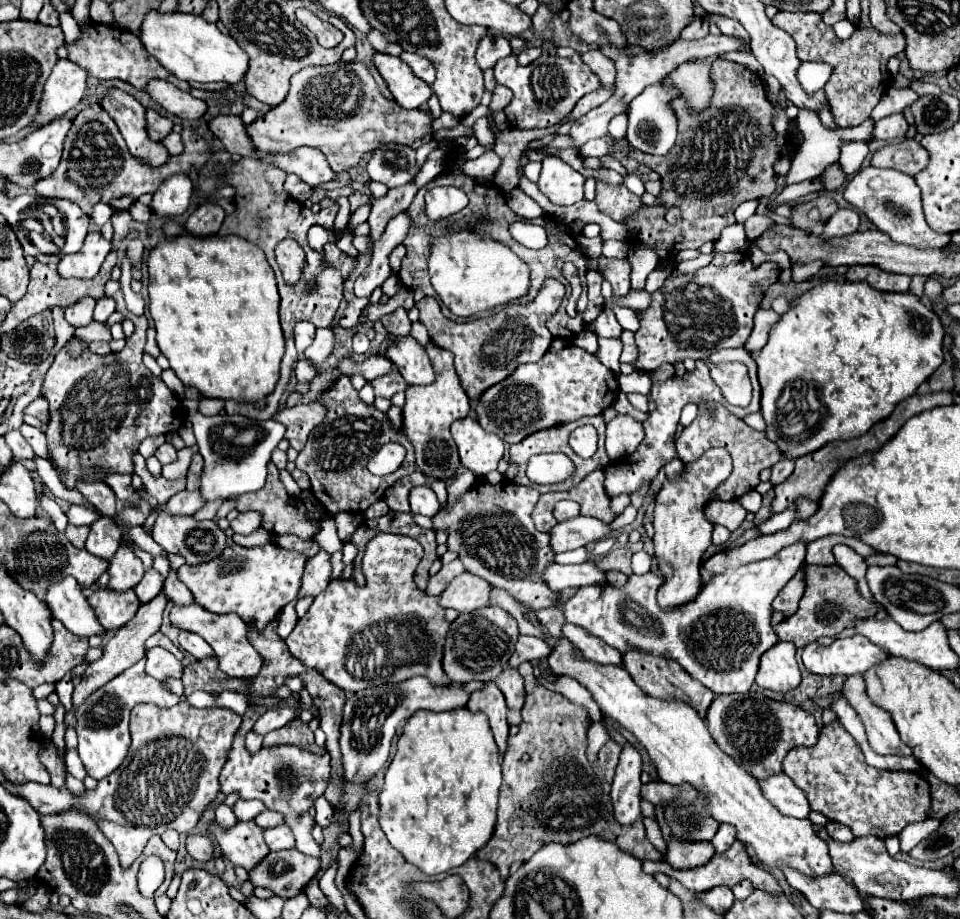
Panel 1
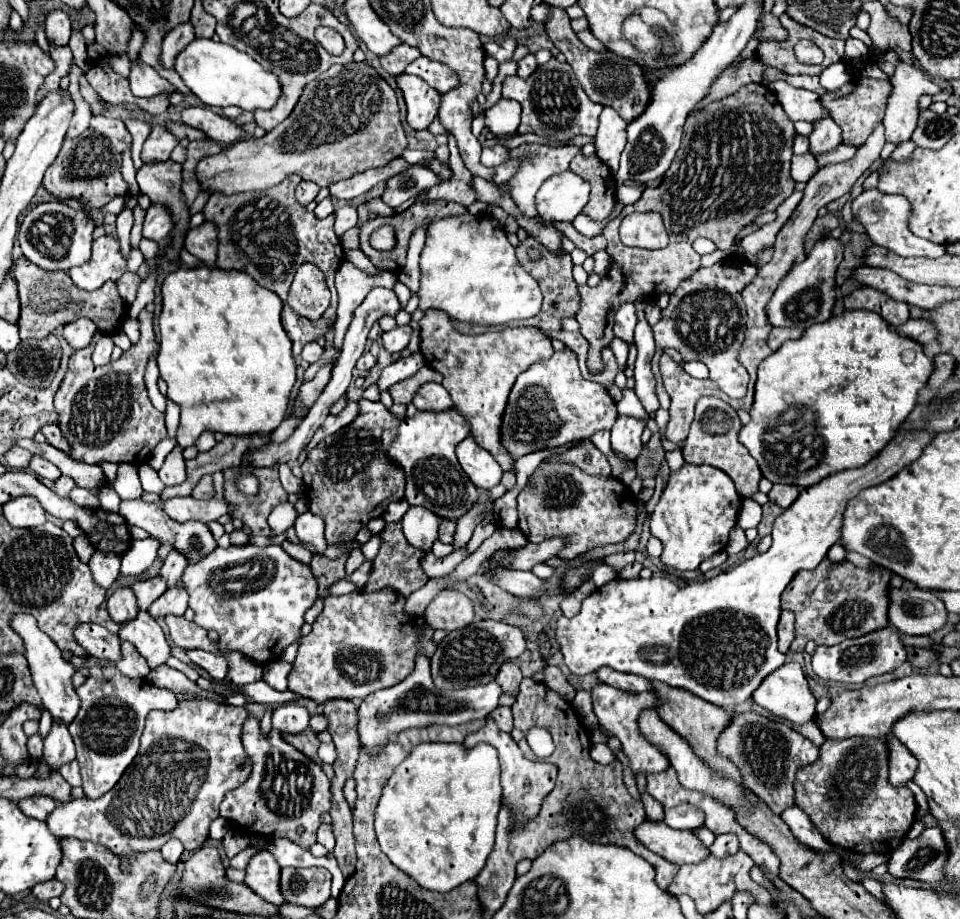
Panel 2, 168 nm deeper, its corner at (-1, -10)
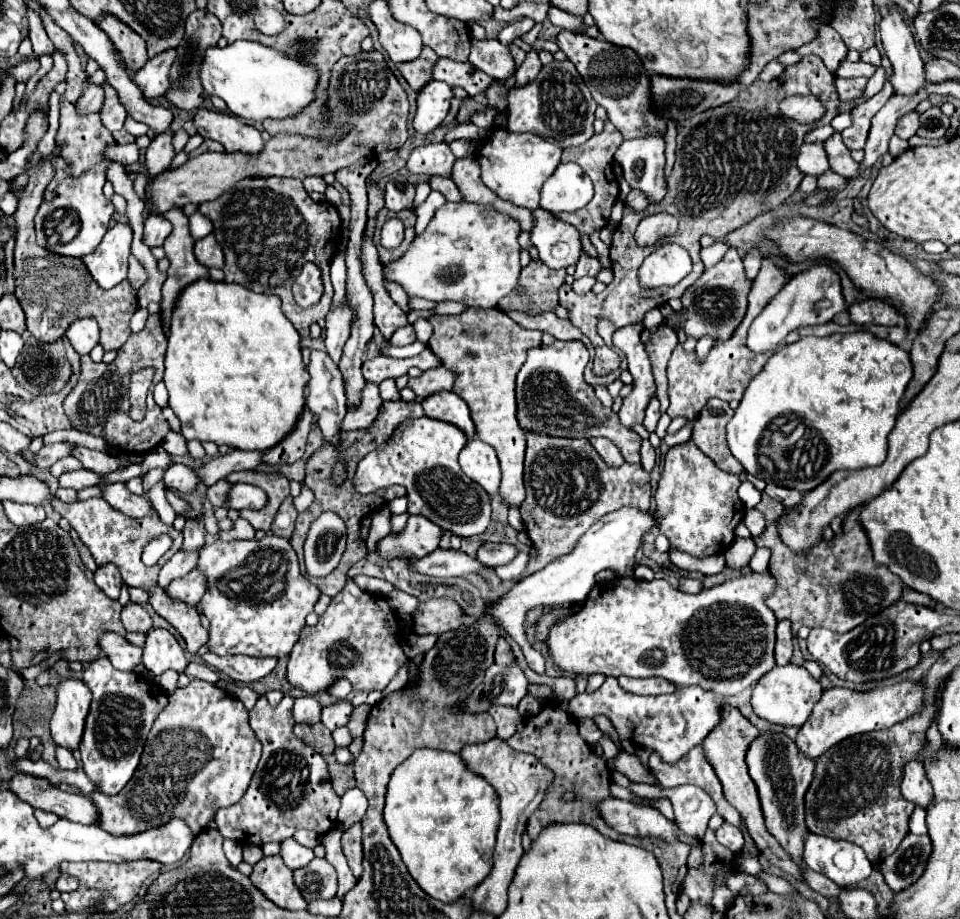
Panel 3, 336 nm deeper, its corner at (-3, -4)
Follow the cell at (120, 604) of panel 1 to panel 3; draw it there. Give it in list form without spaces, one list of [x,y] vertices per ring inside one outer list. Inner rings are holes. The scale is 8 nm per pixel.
[[[151,629],[147,633],[145,653],[143,653],[143,665],[153,675],[161,675],[169,669],[183,673],[187,667],[185,651],[181,649],[179,641],[167,631],[167,629]]]

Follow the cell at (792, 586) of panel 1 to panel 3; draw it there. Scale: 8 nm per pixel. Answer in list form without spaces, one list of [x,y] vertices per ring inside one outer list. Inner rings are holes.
[[[779,621],[777,623],[777,643],[775,643],[775,663],[787,665],[791,663],[793,653],[793,641],[791,641],[791,623]]]

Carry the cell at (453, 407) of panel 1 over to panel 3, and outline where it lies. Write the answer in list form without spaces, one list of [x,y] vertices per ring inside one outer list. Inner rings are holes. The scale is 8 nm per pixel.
[[[429,417],[405,421],[401,429],[395,429],[393,437],[387,443],[383,443],[379,449],[375,449],[373,453],[369,453],[365,459],[359,461],[357,473],[353,477],[353,485],[363,495],[375,493],[391,485],[403,485],[407,489],[407,499],[409,499],[407,511],[411,515],[423,515],[443,531],[451,531],[453,535],[459,535],[459,537],[481,535],[487,531],[491,523],[491,503],[489,503],[489,495],[475,481],[463,475],[463,471],[459,469],[457,455],[465,445],[467,445],[467,437],[449,423],[435,421]]]

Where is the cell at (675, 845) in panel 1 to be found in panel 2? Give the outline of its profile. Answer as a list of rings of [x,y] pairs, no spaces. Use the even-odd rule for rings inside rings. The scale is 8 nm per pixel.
[[[645,821],[637,827],[637,839],[653,853],[659,853],[663,859],[675,865],[701,863],[709,857],[709,849],[689,831],[677,831],[669,825]]]

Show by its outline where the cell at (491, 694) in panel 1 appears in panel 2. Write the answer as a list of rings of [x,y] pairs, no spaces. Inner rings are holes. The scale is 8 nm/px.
[[[487,717],[485,719],[485,725],[475,731],[475,733],[469,733],[465,737],[465,747],[473,747],[477,743],[489,743],[493,745],[497,751],[499,751],[499,761],[501,761],[501,785],[503,785],[503,801],[509,803],[513,809],[515,809],[515,819],[523,821],[525,817],[533,817],[537,811],[539,811],[539,805],[541,805],[541,799],[553,789],[555,785],[555,777],[557,777],[557,767],[551,765],[551,763],[545,763],[545,761],[531,761],[527,759],[521,749],[517,747],[517,743],[513,741],[513,737],[505,731],[501,731],[497,727],[497,723]]]

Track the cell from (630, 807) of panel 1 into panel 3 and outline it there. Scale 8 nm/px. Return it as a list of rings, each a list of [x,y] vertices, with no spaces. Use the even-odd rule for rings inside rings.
[[[607,677],[605,683],[595,693],[581,693],[569,701],[569,713],[575,719],[595,717],[595,713],[603,713],[611,719],[617,733],[631,743],[641,743],[657,751],[663,761],[675,763],[679,757],[689,753],[693,747],[701,745],[703,739],[715,731],[723,719],[723,701],[713,691],[705,691],[701,687],[679,687],[671,695],[659,697],[643,697],[635,693],[627,693],[619,687],[617,679]]]

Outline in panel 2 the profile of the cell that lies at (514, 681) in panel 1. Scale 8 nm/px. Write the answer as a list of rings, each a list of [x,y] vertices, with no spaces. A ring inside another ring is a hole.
[[[505,663],[503,667],[501,667],[501,671],[499,671],[499,675],[497,675],[497,683],[499,683],[499,687],[503,689],[503,693],[505,695],[511,695],[511,697],[517,697],[519,695],[519,685],[521,685],[521,679],[523,679],[523,675],[521,675],[521,669],[515,665],[515,663]]]

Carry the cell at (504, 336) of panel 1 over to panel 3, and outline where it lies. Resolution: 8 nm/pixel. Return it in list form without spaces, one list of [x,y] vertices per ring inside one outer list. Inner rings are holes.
[[[469,307],[461,315],[435,315],[429,321],[433,325],[429,349],[441,359],[445,367],[455,369],[455,373],[459,373],[459,381],[455,381],[453,391],[469,405],[477,439],[489,443],[497,453],[503,473],[499,495],[503,503],[507,503],[507,507],[521,507],[525,499],[525,431],[517,421],[515,375],[525,361],[527,349],[541,345],[541,331],[529,331],[519,327],[499,309]]]

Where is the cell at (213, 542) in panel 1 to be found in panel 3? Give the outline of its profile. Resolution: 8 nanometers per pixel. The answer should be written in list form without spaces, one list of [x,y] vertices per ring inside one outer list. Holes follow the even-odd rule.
[[[107,483],[103,485],[101,497],[117,511],[125,513],[127,517],[143,517],[147,515],[153,507],[147,501],[147,497],[139,497],[135,493],[131,493],[123,483]]]

